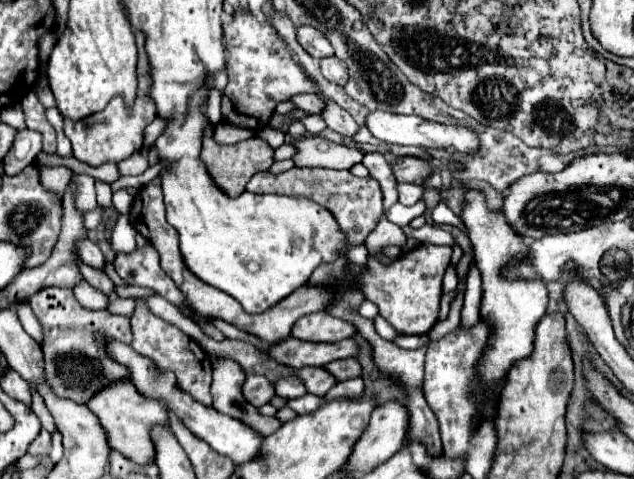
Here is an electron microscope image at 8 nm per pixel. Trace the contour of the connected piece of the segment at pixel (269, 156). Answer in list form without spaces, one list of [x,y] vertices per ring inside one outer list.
[[[254,136],[248,140],[242,140],[238,144],[232,146],[220,146],[216,144],[212,138],[204,138],[202,142],[202,152],[200,152],[200,160],[204,162],[204,168],[210,172],[210,178],[214,180],[214,184],[228,196],[236,198],[244,192],[248,180],[260,172],[260,170],[268,170],[274,162],[274,150],[268,146],[268,142],[264,142],[262,138]]]

